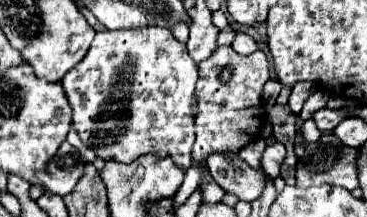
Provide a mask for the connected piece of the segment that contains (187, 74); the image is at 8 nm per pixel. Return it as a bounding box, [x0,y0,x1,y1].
[61,26,197,170]

